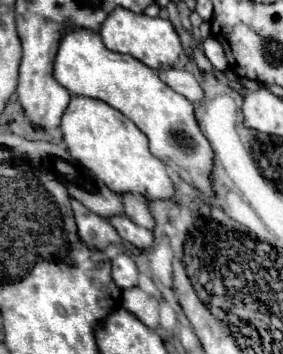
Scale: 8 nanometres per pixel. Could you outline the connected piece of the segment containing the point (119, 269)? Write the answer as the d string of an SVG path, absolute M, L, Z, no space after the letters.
M118 254L112 260L112 278L120 290L126 290L138 284L138 268L128 254Z

